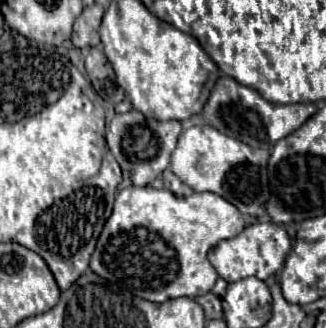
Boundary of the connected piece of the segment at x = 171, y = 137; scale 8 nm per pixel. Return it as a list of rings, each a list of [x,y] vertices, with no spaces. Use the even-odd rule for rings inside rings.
[[[131,109],[129,113],[119,113],[111,119],[107,129],[107,143],[121,169],[129,173],[133,185],[143,187],[149,185],[155,177],[159,177],[163,169],[169,167],[169,159],[181,131],[183,127],[179,121],[153,121]]]

